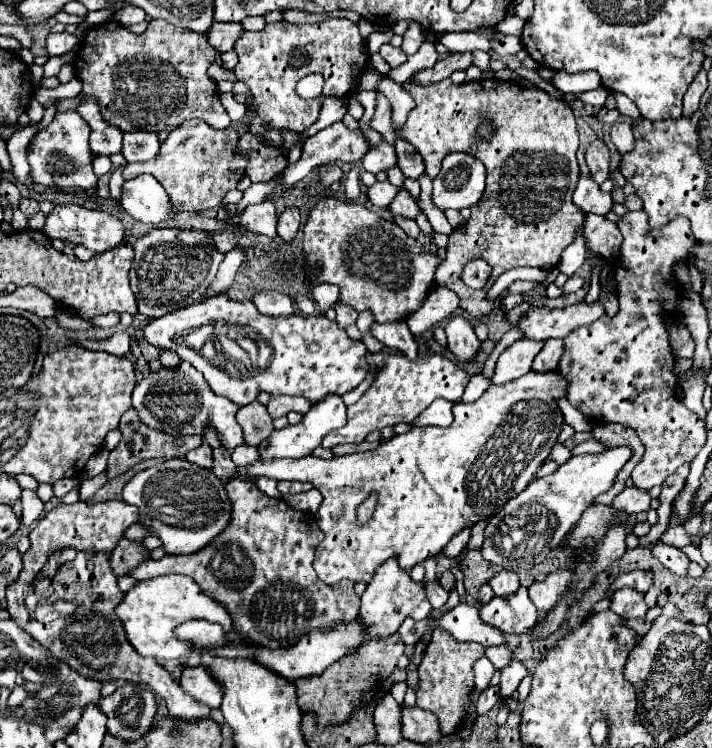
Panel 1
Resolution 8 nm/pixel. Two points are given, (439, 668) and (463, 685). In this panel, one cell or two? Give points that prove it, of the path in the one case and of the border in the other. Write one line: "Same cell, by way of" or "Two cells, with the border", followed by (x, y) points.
Same cell, by way of (446, 662), (457, 680)

